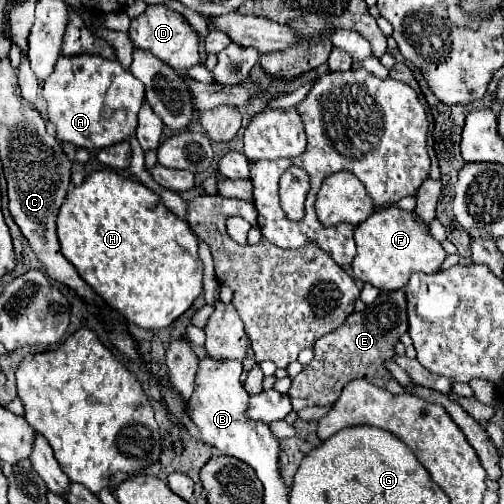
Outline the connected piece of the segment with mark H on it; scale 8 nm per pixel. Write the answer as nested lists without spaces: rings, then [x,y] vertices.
[[[113,169],[93,171],[79,187],[73,187],[57,215],[61,253],[77,269],[81,279],[129,323],[157,331],[181,317],[203,291],[203,265],[197,255],[197,237],[191,227],[175,217],[155,191],[125,179]]]

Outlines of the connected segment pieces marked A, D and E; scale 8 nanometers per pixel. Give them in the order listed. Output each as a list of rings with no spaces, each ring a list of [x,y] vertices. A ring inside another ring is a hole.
[[[79,53],[59,57],[53,73],[43,85],[49,121],[55,125],[59,141],[73,143],[87,151],[99,151],[129,139],[135,133],[135,119],[143,105],[143,85],[123,69],[117,59]]]
[[[149,5],[145,13],[131,21],[129,35],[137,49],[151,51],[157,59],[177,71],[185,71],[199,63],[199,35],[193,31],[193,27],[185,21],[183,15],[167,9],[165,5]]]
[[[381,291],[379,297],[369,303],[363,311],[351,313],[345,323],[315,343],[315,357],[303,371],[293,377],[291,395],[293,411],[305,407],[323,407],[333,405],[341,393],[341,389],[353,379],[367,379],[377,387],[383,387],[395,395],[405,393],[405,389],[397,383],[397,379],[383,367],[385,359],[393,357],[393,347],[399,337],[407,331],[407,311],[405,311],[405,293],[403,291]]]

